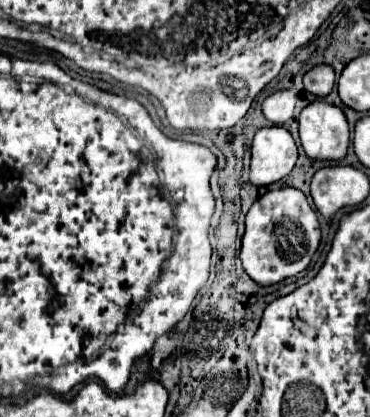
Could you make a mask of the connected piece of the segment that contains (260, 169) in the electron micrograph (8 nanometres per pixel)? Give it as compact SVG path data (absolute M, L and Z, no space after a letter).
M264 127L256 131L252 141L250 181L254 185L270 185L284 179L296 165L298 147L286 127Z

